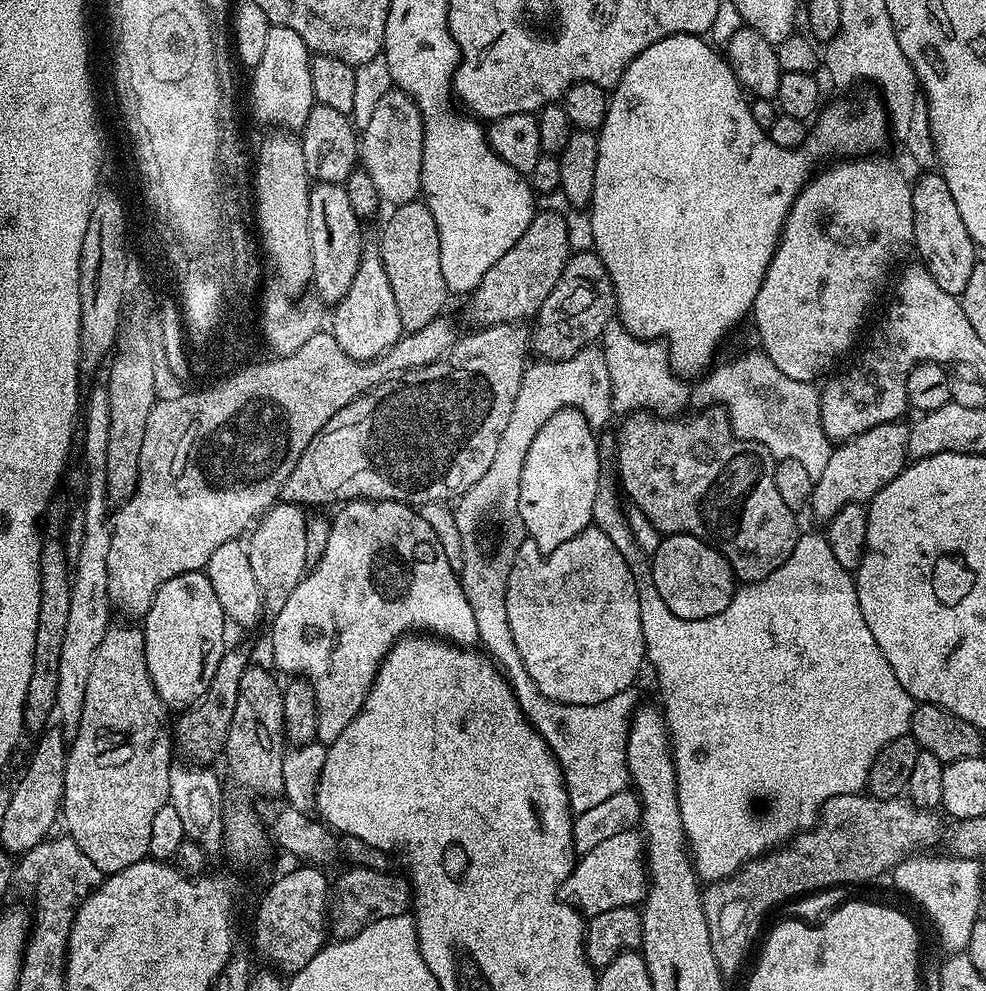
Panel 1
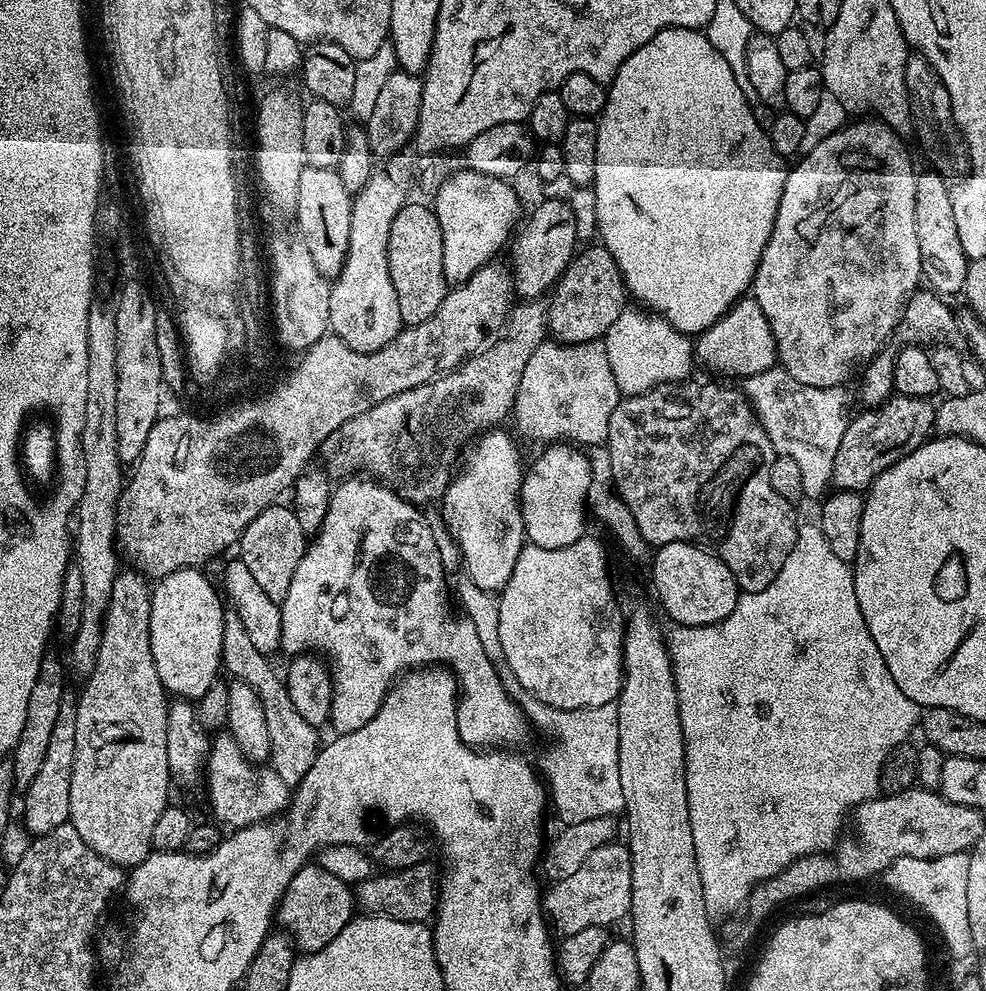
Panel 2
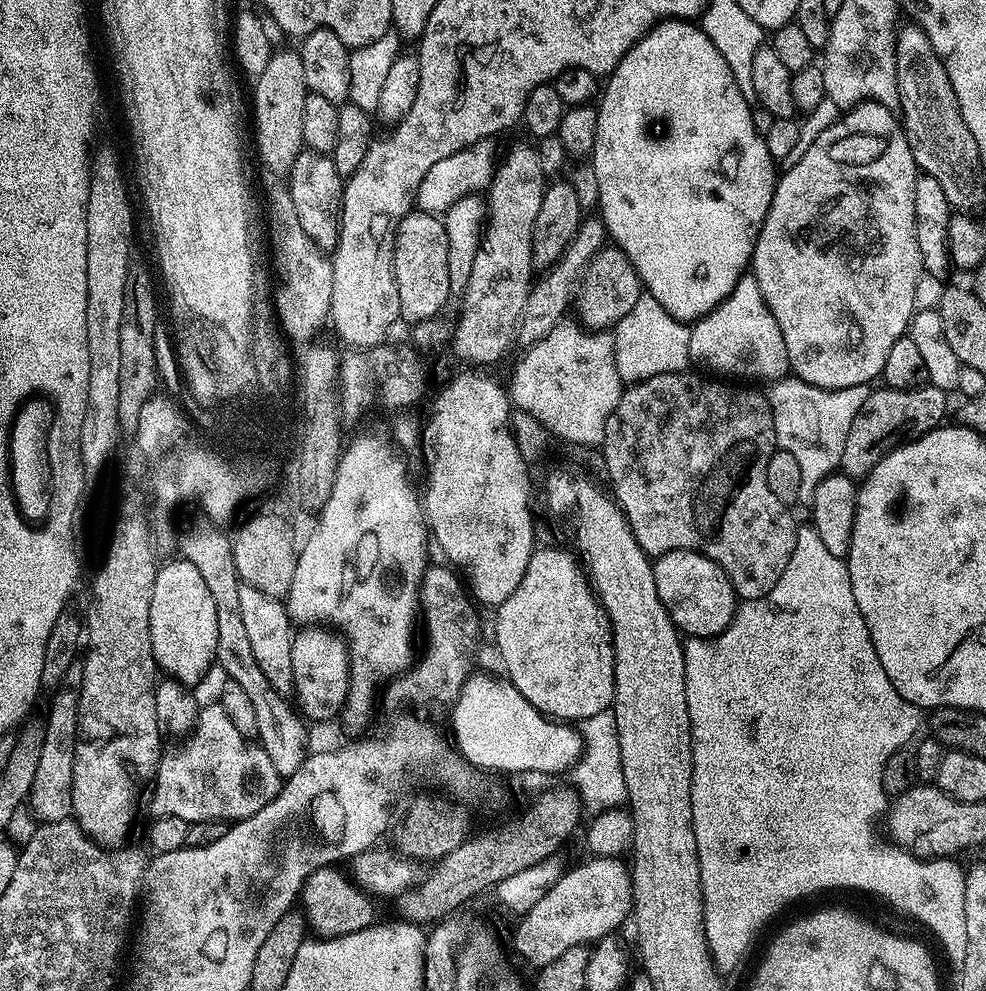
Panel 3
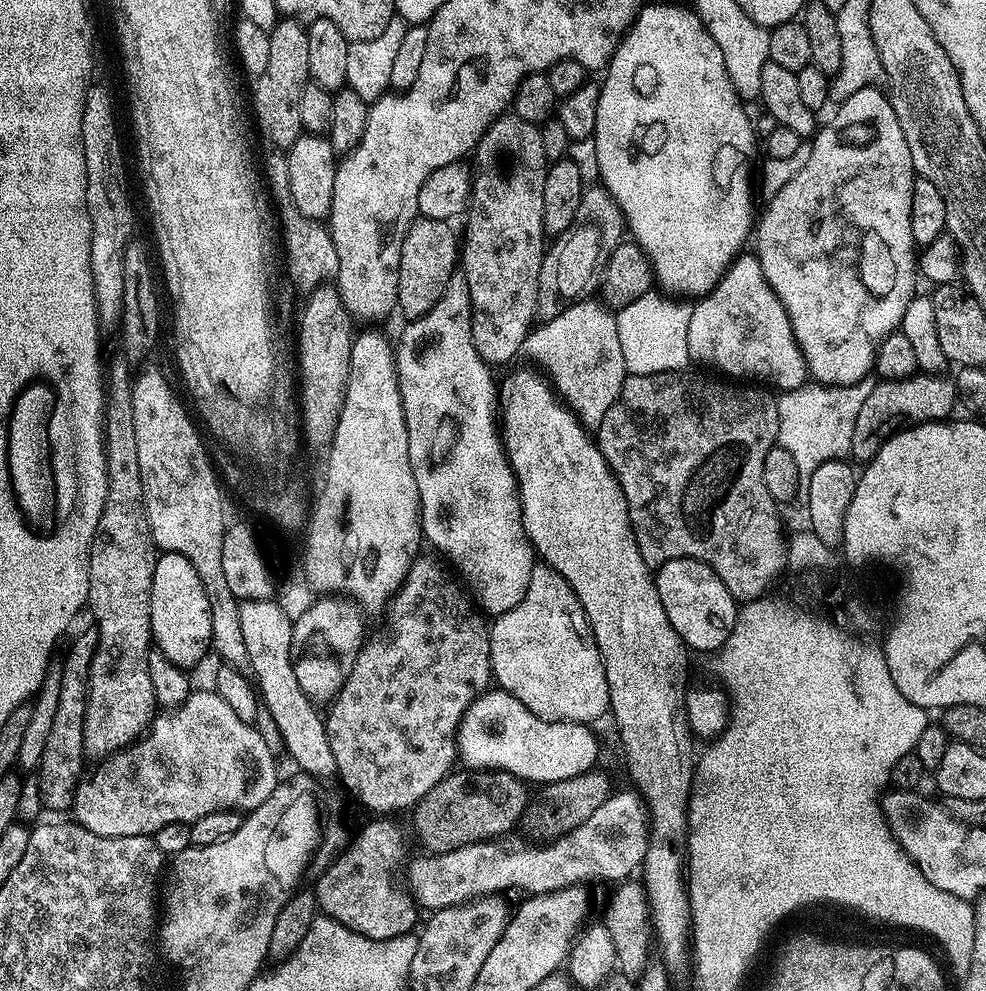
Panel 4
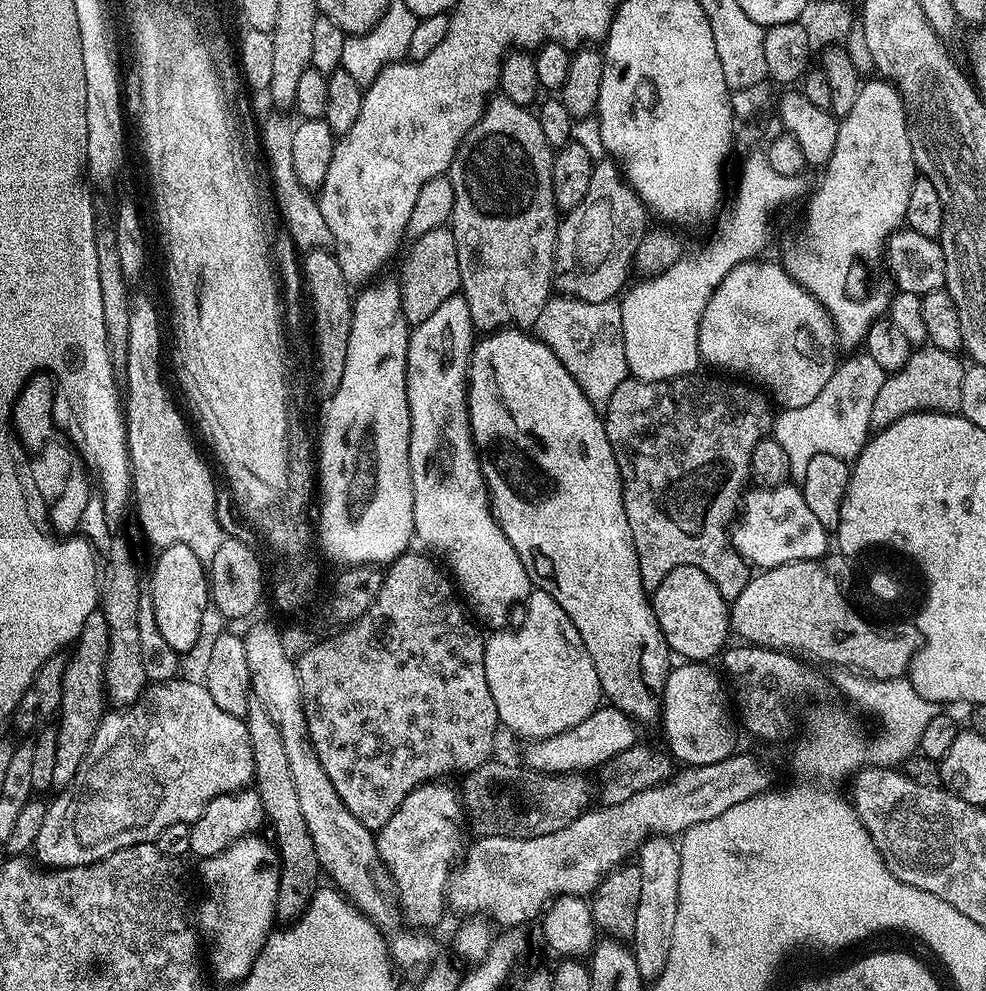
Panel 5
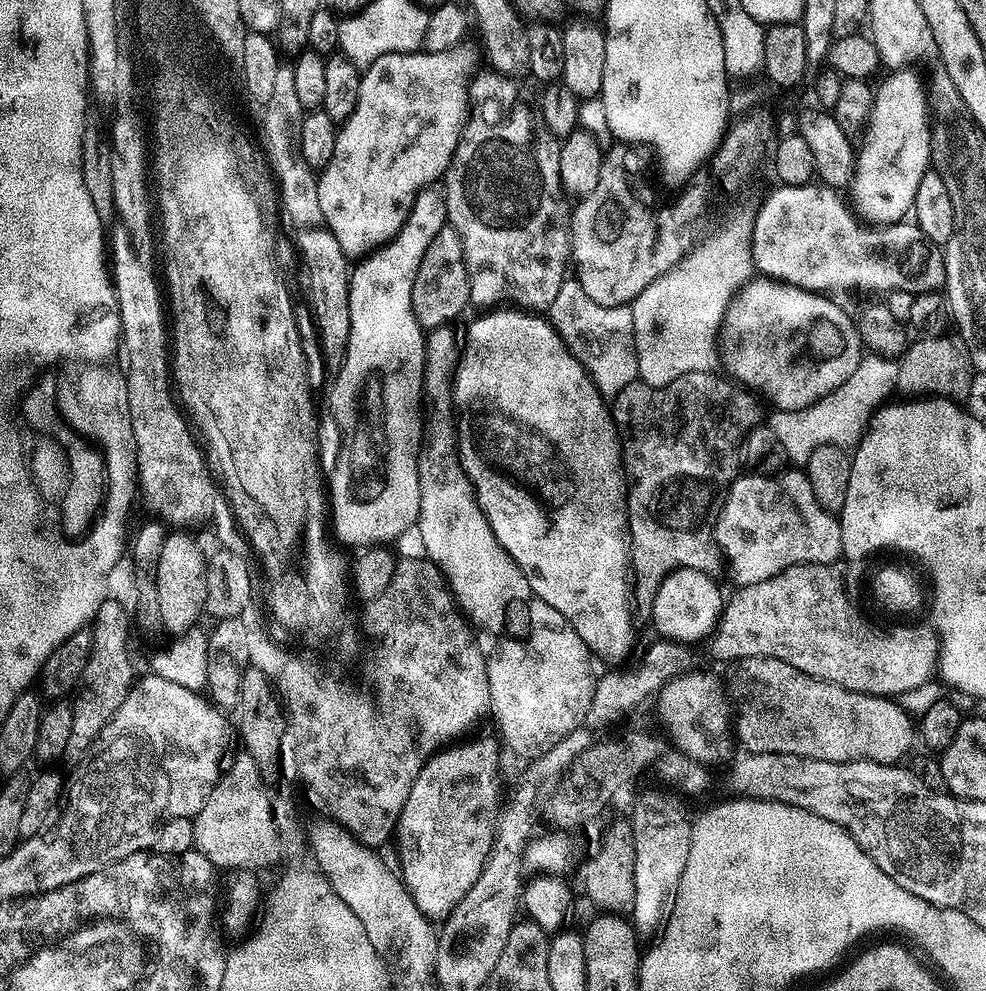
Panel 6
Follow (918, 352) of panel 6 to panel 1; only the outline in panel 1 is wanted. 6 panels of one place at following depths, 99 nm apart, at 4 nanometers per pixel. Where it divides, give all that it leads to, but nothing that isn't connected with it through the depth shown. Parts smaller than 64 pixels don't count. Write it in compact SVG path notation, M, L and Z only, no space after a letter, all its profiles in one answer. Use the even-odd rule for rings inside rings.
M893 422L874 426L862 434L853 436L850 440L837 443L830 454L830 462L826 462L826 470L822 470L815 477L812 486L812 499L810 509L821 522L827 522L842 510L842 506L851 504L864 504L876 497L878 490L882 490L902 469L906 467L908 455L908 429L909 425L904 422Z

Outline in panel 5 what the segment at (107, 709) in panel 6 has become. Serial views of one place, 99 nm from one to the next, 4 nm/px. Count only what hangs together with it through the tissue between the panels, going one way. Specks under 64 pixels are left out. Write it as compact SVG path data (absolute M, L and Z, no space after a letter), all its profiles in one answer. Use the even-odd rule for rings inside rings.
M97 610L90 614L90 618L86 618L86 622L82 622L82 630L71 645L68 665L62 678L62 702L58 709L60 724L55 725L57 750L53 782L57 789L67 788L74 774L78 774L78 766L82 766L84 755L90 750L94 734L106 711L104 667L109 642L110 630L106 626L106 618L103 612Z

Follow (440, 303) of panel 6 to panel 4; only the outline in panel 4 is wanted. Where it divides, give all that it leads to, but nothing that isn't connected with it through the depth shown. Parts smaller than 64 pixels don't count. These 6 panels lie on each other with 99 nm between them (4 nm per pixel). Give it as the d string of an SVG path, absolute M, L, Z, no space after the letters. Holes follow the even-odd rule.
M417 218L412 223L406 238L402 242L402 258L398 266L398 294L396 303L398 312L405 317L405 321L417 320L422 314L434 310L434 302L442 298L442 290L446 290L446 282L458 271L458 232L452 229L453 225L447 220L426 220Z

